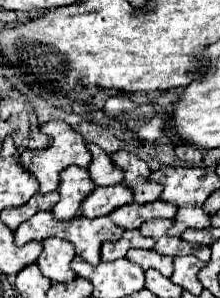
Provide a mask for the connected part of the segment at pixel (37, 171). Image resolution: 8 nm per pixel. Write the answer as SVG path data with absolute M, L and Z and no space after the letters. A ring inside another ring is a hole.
M49 121L45 125L41 125L41 131L51 135L53 137L53 143L51 147L43 149L43 151L23 151L21 153L21 163L23 167L33 173L41 185L39 193L49 193L49 191L55 191L59 187L59 173L63 169L67 169L69 165L79 165L79 167L89 167L91 163L91 153L87 151L87 145L85 145L85 139L71 127L67 125L65 121Z

